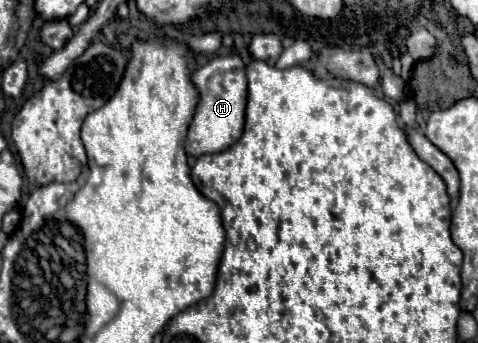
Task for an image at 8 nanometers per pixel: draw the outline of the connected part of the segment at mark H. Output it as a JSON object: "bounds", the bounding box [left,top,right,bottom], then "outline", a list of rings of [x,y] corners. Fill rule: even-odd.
{"bounds":[186,56,246,156],"outline":[[[216,56],[204,66],[198,66],[190,80],[198,90],[198,106],[194,112],[194,120],[188,128],[186,136],[186,154],[202,156],[212,152],[222,152],[228,146],[236,144],[244,130],[244,106],[246,106],[246,66],[240,56]]]}

